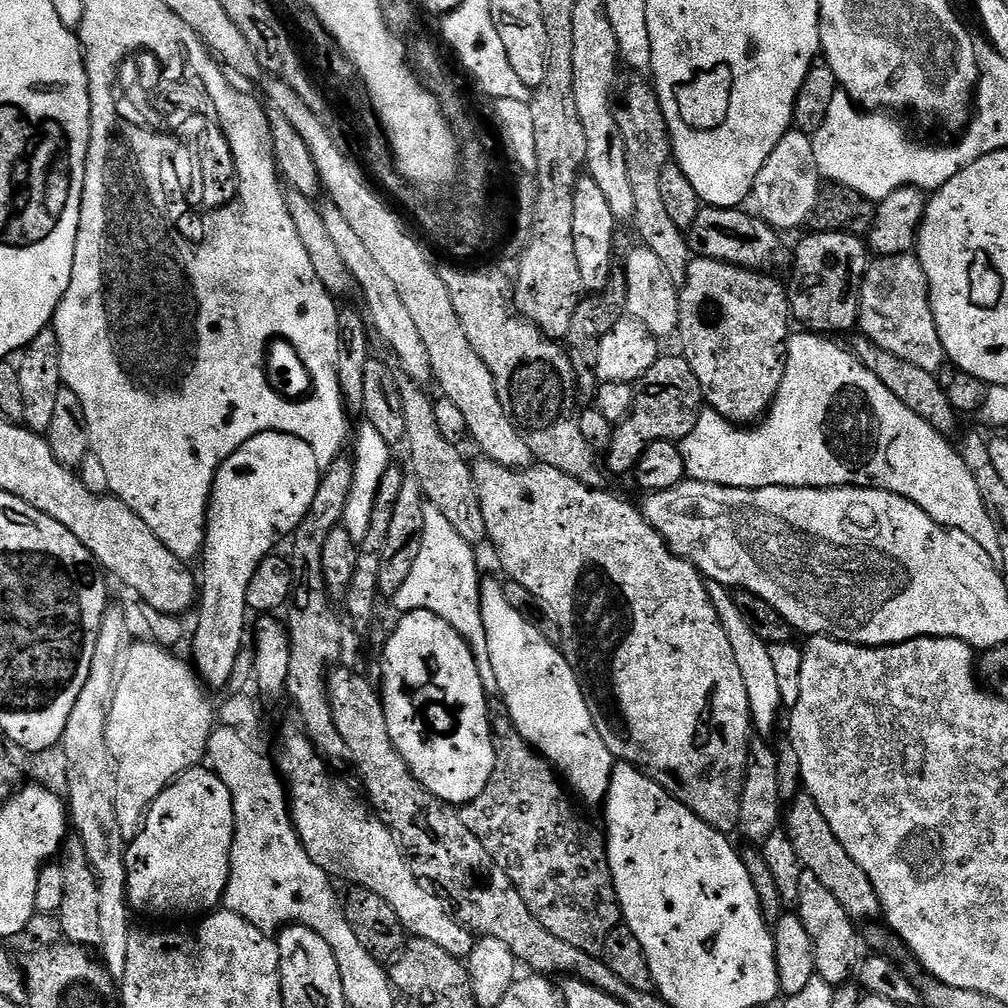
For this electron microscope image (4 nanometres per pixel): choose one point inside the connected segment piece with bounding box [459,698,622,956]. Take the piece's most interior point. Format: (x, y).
(558, 861)

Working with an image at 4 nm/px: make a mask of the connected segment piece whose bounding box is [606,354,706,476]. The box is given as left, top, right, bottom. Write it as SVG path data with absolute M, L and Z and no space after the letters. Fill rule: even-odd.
M661 355L650 366L646 375L640 377L635 385L636 405L625 420L615 425L616 433L610 436L606 453L606 468L609 473L624 476L633 471L642 454L654 442L663 440L682 441L698 426L701 412L705 411L704 391L698 382L698 374L683 355Z

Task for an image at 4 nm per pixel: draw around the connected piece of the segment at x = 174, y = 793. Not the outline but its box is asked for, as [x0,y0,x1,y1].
[126,766,236,916]

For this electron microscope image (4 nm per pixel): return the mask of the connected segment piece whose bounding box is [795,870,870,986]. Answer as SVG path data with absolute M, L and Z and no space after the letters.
M805 870L802 874L802 890L795 907L802 918L802 926L810 933L810 942L814 946L814 962L816 975L834 986L847 984L857 975L860 961L869 955L870 949L862 932L859 932L857 921L846 914L842 902L822 886L814 874Z

